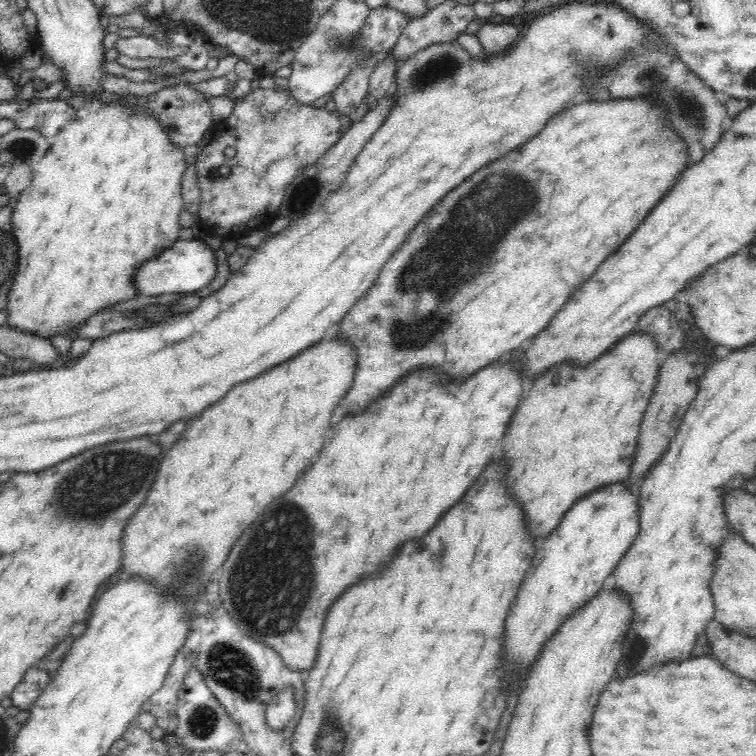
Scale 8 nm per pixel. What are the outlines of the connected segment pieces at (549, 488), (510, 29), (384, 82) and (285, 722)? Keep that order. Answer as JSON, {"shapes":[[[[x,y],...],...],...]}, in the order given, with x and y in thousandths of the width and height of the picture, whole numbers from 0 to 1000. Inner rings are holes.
{"shapes":[[[[836,437],[802,466],[772,480],[746,478],[720,488],[704,505],[704,513],[688,529],[683,550],[675,556],[669,577],[669,606],[675,611],[672,643],[693,667],[704,709],[722,709],[735,698],[742,683],[775,652],[811,638],[829,636],[841,604],[848,556],[868,511],[876,479],[866,444]]],[[[635,28],[635,37],[628,46],[643,70],[657,70],[665,67],[690,41],[683,36],[681,28],[673,32]]],[[[517,74],[503,77],[503,82],[497,85],[495,95],[489,98],[488,112],[485,114],[485,123],[483,127],[483,138],[485,148],[495,146],[500,140],[500,132],[508,130],[516,122],[519,106],[521,106],[522,90],[528,82],[520,79]]],[[[376,907],[353,933],[351,942],[352,958],[357,964],[370,970],[388,956],[389,944],[393,942],[389,910]]]]}

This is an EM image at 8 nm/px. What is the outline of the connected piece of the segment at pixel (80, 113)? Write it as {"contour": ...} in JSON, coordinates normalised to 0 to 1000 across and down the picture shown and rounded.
{"contour":[[[161,120],[159,124],[153,123],[152,126],[152,131],[149,131],[147,135],[124,134],[116,136],[112,142],[101,144],[95,149],[95,153],[85,163],[85,167],[82,167],[82,169],[79,169],[74,177],[70,177],[62,183],[65,192],[61,201],[41,220],[42,243],[40,243],[37,249],[34,249],[29,257],[26,257],[24,266],[16,271],[16,299],[24,325],[24,352],[16,373],[16,381],[13,381],[13,386],[11,386],[11,405],[5,407],[11,409],[11,430],[16,433],[21,433],[32,438],[42,438],[56,446],[61,444],[61,447],[62,444],[66,444],[66,442],[93,442],[94,447],[101,446],[97,444],[97,437],[108,426],[108,423],[111,423],[111,421],[116,421],[116,418],[122,418],[122,415],[127,415],[127,413],[135,413],[135,410],[132,410],[135,405],[143,405],[143,402],[181,392],[181,389],[179,389],[179,384],[176,382],[176,368],[173,366],[177,356],[190,343],[205,340],[206,337],[212,336],[214,331],[225,328],[225,325],[228,325],[228,323],[235,317],[235,307],[238,307],[239,303],[237,287],[243,278],[243,265],[241,263],[239,249],[241,233],[243,233],[243,226],[249,221],[246,206],[243,205],[243,197],[241,197],[241,194],[233,194],[233,190],[228,189],[228,184],[225,184],[225,180],[222,180],[222,176],[220,176],[220,172],[217,172],[217,168],[214,168],[212,157],[209,157],[204,149],[198,149],[198,147],[193,147],[193,144],[190,144],[190,136],[188,136],[188,131],[185,131],[188,130],[188,126],[175,123],[175,120]]]}

